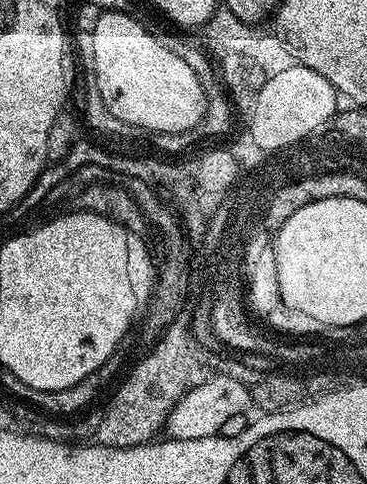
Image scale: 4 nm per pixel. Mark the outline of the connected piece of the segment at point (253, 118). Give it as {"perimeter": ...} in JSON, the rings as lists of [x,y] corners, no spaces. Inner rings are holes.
{"perimeter":[[[297,64],[277,73],[260,88],[255,110],[248,115],[248,129],[262,146],[281,146],[312,130],[326,115],[337,111],[339,106],[340,95],[331,82],[324,80],[320,72],[312,72],[312,68]]]}

